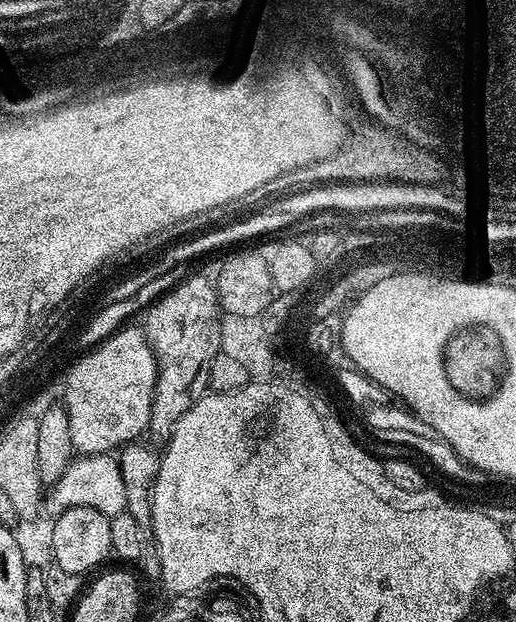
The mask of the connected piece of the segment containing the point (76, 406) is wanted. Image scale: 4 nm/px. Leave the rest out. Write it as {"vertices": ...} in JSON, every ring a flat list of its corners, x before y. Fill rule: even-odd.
{"vertices":[[120,328,111,333,106,340,100,341,90,352,84,352,70,370,70,384,63,391,61,404,66,409,69,419,69,432,72,447,79,455,92,453,111,453,120,447,142,438,151,424,151,408,155,384,159,374,159,362,151,349,151,343,142,328]]}

